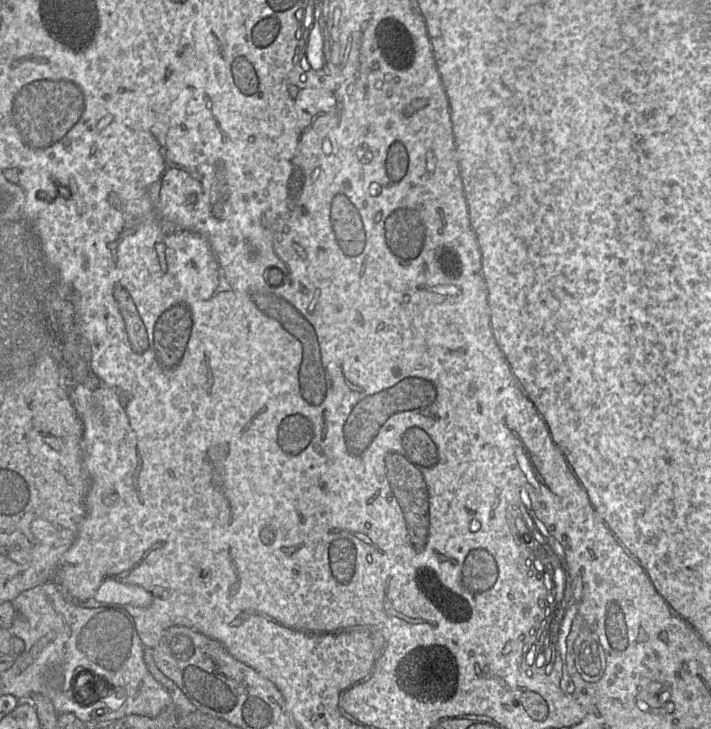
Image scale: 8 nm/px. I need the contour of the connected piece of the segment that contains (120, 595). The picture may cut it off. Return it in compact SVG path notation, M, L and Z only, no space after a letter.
M107 580L98 588L95 599L100 603L145 607L151 603L152 595L142 586Z

